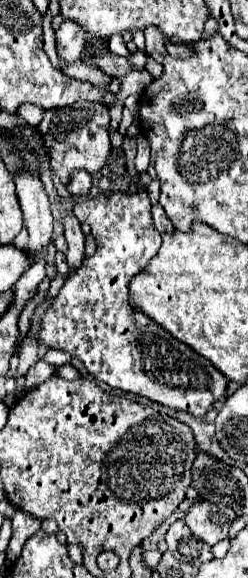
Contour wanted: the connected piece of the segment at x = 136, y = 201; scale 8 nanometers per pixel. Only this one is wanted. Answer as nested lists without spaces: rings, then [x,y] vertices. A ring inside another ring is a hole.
[[[139,190],[135,194],[101,194],[83,202],[75,202],[73,212],[79,218],[79,222],[87,222],[91,226],[91,236],[95,238],[97,250],[91,258],[83,260],[83,266],[75,272],[75,276],[71,274],[65,280],[59,294],[51,300],[49,308],[41,316],[37,342],[43,342],[47,348],[63,350],[79,358],[93,378],[109,384],[111,388],[145,396],[163,406],[187,410],[195,418],[203,418],[209,406],[225,394],[227,378],[219,374],[219,370],[207,358],[195,354],[195,350],[191,350],[187,344],[173,338],[147,314],[143,314],[141,310],[133,310],[129,298],[131,278],[137,272],[143,272],[149,260],[161,248],[161,234],[153,226],[151,202],[147,192]]]

